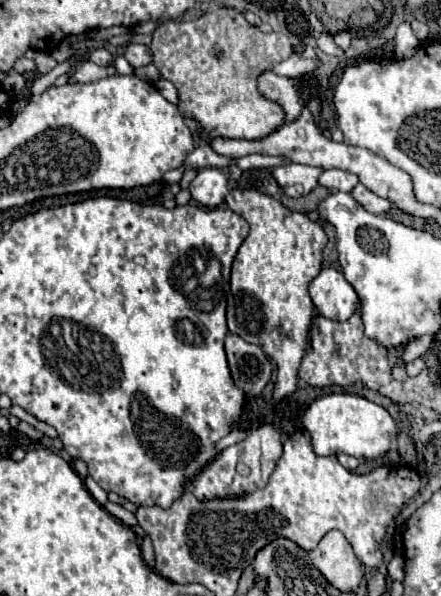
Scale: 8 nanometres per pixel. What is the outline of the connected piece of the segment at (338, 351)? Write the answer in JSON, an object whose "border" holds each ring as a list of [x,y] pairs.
{"border":[[[359,311],[353,313],[351,319],[343,323],[319,315],[311,327],[311,349],[313,351],[307,351],[301,361],[299,379],[303,379],[313,387],[323,387],[323,385],[349,387],[355,381],[361,381],[367,389],[379,391],[383,385],[393,381],[391,365],[387,361],[387,349],[375,339],[365,337]]]}

